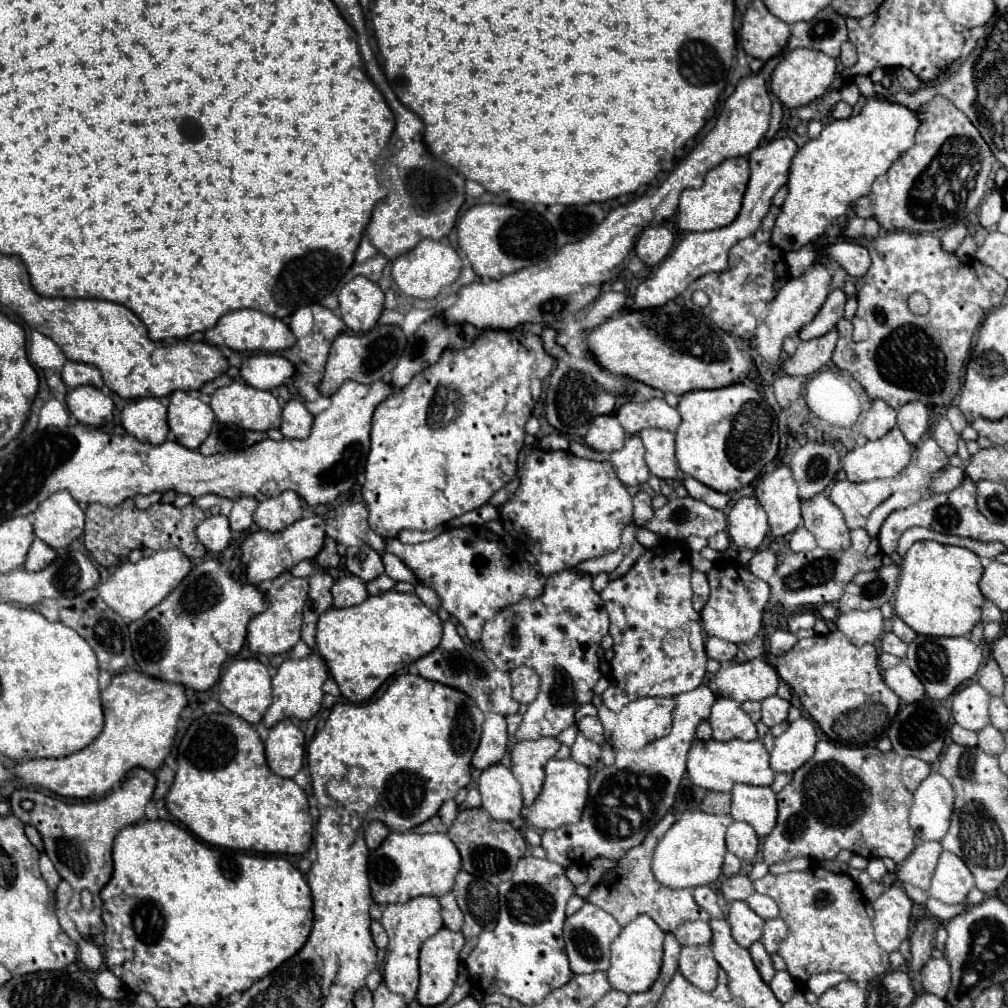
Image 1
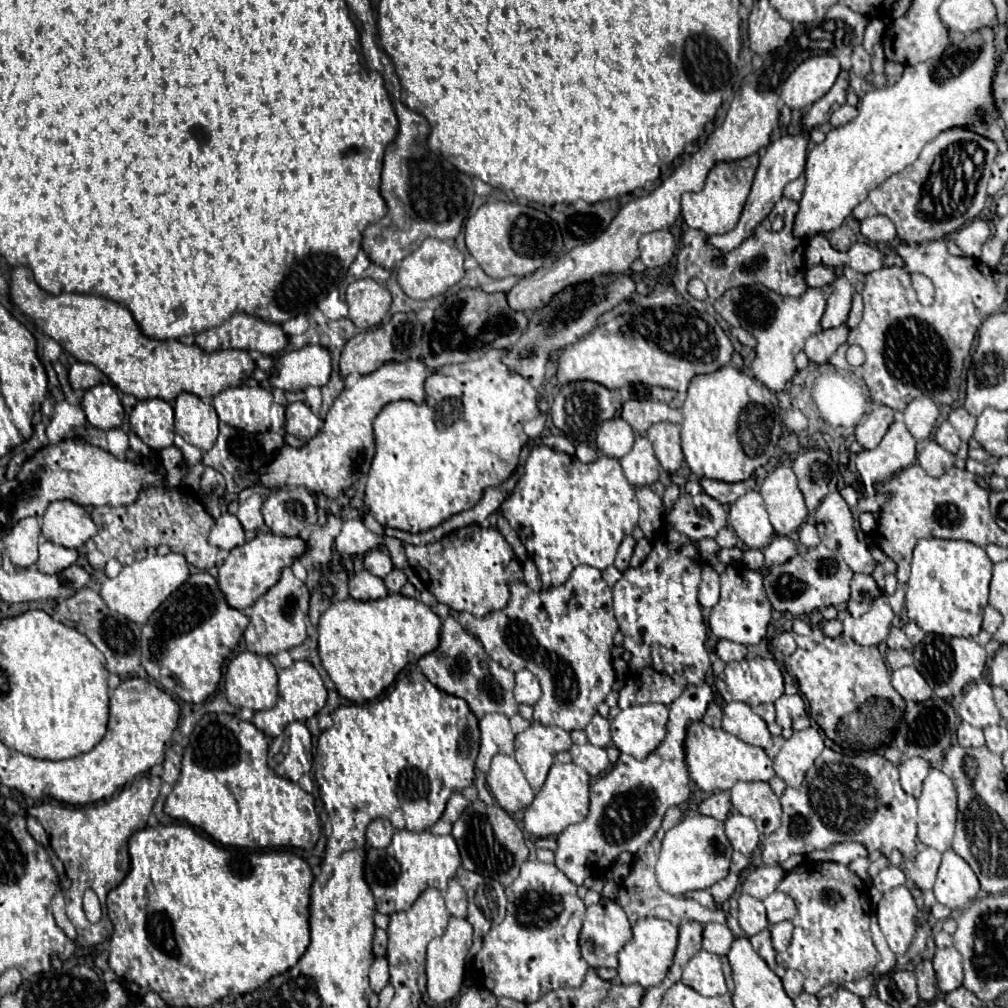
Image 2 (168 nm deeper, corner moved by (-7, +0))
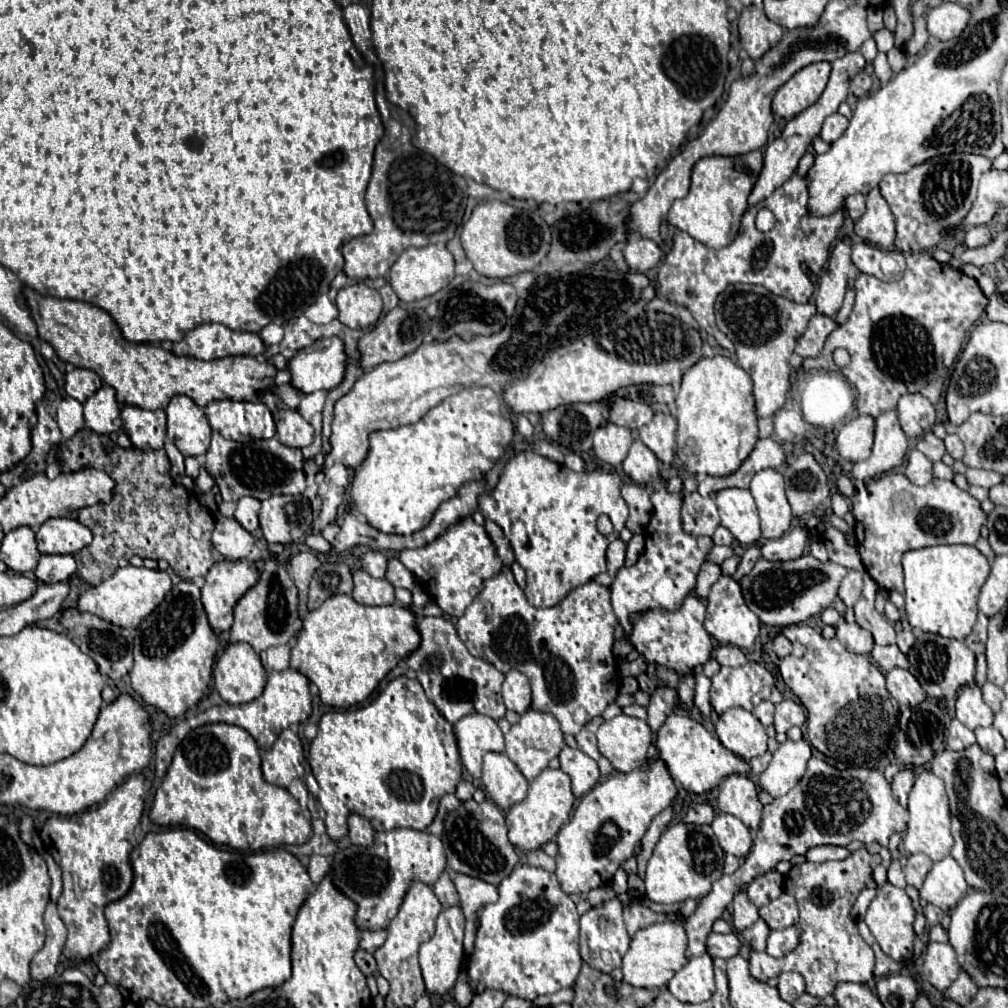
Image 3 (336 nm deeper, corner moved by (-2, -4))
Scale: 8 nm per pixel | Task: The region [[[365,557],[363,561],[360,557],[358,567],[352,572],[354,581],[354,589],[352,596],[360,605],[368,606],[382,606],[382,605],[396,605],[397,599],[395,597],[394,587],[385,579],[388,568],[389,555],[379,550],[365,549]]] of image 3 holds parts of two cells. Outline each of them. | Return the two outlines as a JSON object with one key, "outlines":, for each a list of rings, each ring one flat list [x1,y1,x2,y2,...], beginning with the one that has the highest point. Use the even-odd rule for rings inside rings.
{"outlines":[[[365,549,363,561,360,557,358,567,363,568,375,578,384,578,388,568,389,555,379,550]],[[357,567,352,572,354,589,352,596,360,605,382,606,396,605,394,587,385,578,375,578,363,568]]]}

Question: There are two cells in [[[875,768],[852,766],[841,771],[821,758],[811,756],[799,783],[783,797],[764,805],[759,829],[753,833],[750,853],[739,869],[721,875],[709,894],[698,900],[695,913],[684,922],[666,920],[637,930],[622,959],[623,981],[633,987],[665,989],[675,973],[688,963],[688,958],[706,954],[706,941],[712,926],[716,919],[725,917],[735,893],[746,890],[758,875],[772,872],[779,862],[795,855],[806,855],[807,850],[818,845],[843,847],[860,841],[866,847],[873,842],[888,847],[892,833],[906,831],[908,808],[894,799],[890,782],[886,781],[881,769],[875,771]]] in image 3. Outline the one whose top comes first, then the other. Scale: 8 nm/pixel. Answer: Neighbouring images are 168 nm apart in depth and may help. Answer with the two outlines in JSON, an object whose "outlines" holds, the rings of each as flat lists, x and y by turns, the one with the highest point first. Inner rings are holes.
{"outlines":[[[811,756,799,783,783,797,764,805,759,829,753,833,750,853,742,860,739,869,721,875,709,894,698,900,695,913,684,921,683,928,688,937,687,958,706,954,706,941,712,926,716,919,725,917,735,893,746,890,758,875,772,872,779,862,795,855,806,855,807,850,818,845,843,847,860,841,866,847,873,842,888,847,892,833,906,831,908,808,894,799,890,782,886,781,881,769,875,771,875,768,852,766,841,771,821,758]],[[666,920,638,929,630,940,630,947,622,959,623,981,633,987,660,990,665,989,671,978,688,963,686,949,688,937,683,928,684,922]]]}

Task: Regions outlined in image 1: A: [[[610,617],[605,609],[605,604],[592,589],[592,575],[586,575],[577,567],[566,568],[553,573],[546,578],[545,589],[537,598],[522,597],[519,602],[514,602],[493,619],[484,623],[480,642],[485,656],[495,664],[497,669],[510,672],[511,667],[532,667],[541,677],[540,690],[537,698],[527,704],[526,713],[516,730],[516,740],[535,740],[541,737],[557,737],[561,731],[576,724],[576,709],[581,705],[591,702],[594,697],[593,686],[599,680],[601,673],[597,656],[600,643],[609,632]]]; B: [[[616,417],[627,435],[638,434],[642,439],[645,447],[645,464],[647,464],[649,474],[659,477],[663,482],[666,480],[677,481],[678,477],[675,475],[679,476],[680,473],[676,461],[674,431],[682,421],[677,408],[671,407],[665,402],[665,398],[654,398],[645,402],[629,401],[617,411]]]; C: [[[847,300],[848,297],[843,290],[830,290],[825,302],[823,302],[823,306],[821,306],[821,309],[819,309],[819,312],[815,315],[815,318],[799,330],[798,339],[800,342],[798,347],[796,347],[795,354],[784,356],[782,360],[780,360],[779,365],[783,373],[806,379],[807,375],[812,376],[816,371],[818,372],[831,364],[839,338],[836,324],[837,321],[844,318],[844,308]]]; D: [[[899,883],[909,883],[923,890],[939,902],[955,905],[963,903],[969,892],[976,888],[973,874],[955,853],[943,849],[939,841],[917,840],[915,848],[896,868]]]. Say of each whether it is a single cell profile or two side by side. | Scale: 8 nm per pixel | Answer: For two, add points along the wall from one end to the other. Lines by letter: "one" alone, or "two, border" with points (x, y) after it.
A: one
B: two, border (673, 432), (664, 428), (648, 427), (638, 434)
C: two, border (835, 328), (831, 328), (820, 336), (800, 340)
D: two, border (943, 849), (939, 853), (934, 866), (928, 889)

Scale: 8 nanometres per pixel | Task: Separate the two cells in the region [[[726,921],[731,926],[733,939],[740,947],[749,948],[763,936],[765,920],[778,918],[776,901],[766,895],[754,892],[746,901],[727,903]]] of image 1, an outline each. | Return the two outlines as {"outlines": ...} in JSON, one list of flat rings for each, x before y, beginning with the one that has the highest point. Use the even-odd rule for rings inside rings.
{"outlines":[[[754,892,746,899,746,902,764,920,778,918,779,916,777,903,771,897]],[[746,901,727,903,725,911,726,921,731,926,733,939,740,947,749,948,760,941,763,936,765,920,759,917]]]}

